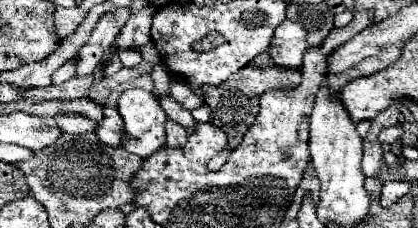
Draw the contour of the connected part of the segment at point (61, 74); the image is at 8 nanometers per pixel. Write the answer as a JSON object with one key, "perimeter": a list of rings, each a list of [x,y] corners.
{"perimeter":[[[68,60],[62,68],[58,68],[56,70],[56,74],[52,76],[52,84],[54,86],[58,86],[58,84],[64,84],[66,80],[70,80],[74,76],[74,62],[72,60]]]}

